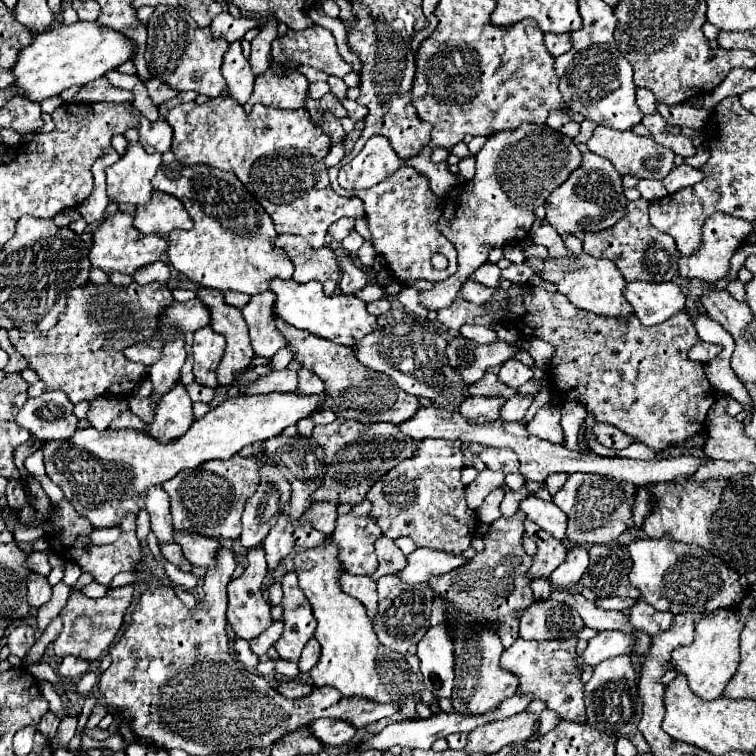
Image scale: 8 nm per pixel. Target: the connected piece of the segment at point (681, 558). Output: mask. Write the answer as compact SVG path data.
M669 534L661 538L637 536L629 544L629 554L633 560L629 580L641 590L641 600L657 610L671 610L673 614L709 612L715 608L733 608L745 596L739 574L729 570L721 558L701 546L675 542Z

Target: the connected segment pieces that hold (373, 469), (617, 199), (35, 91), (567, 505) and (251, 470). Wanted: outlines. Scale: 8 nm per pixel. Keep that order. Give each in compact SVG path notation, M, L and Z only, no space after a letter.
M337 418L335 422L331 424L321 424L321 426L315 426L313 430L313 436L311 440L319 442L325 450L325 462L329 462L327 466L327 476L323 480L323 484L319 486L319 490L313 494L313 500L315 502L323 502L323 500L329 500L329 502L339 502L339 504L345 504L345 502L351 502L351 504L361 504L365 494L369 492L369 488L383 476L387 474L389 470L393 470L401 460L405 458L411 458L417 450L417 440L405 436L395 424L389 424L389 422L379 422L379 424L363 424L359 420L343 420L343 418Z
M585 152L581 166L563 182L563 186L555 188L553 194L545 202L547 222L559 234L575 234L579 231L597 232L611 228L619 222L627 212L627 198L621 186L621 174L613 168L613 164L593 152Z
M75 22L71 26L61 24L59 28L37 34L35 42L19 52L19 62L13 68L17 82L13 86L23 88L23 96L31 100L45 100L61 94L63 90L93 82L105 72L119 68L123 62L131 60L137 46L133 40L115 32L113 28L99 26L97 22Z
M571 474L565 486L553 494L553 502L567 514L569 530L565 544L579 542L581 546L605 544L619 538L633 526L633 502L637 486L631 482L619 482L603 474Z
M255 456L229 458L227 462L203 462L195 470L183 470L163 490L171 498L173 526L177 530L191 530L217 540L235 540L241 534L241 512L247 498L259 486L259 462Z

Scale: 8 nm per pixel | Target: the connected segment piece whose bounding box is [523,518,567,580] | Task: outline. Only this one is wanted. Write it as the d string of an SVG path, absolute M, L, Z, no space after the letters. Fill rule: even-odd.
M525 518L525 532L527 536L535 538L537 542L537 554L533 558L533 564L527 572L527 576L533 580L533 578L539 578L539 576L549 576L555 568L559 568L559 564L563 562L563 558L567 556L567 550L565 550L565 544L563 540L557 540L553 538L551 534L547 534L545 530L539 530L539 526L535 526L531 520Z

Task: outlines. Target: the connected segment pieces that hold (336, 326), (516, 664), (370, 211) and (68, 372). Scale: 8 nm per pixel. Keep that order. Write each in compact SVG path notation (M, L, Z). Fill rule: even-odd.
M273 278L269 282L269 290L273 290L275 294L275 314L283 318L283 322L299 330L307 330L319 338L331 340L335 344L353 346L355 340L371 334L377 328L377 318L365 310L363 300L359 300L357 296L345 296L345 294L327 296L319 280L297 284L293 280Z
M517 638L501 656L501 666L505 670L511 670L519 676L519 690L523 690L523 694L531 694L533 700L545 700L547 708L555 710L561 718L565 720L573 720L573 722L587 722L585 716L585 706L583 706L583 682L581 682L581 674L575 674L575 644L577 640L523 640Z
M401 166L401 170L385 178L385 186L373 186L371 190L351 190L351 192L339 186L335 168L329 168L329 176L331 176L331 188L339 196L357 196L363 200L373 246L377 254L385 258L385 264L395 280L403 282L405 286L407 282L415 280L441 282L457 272L457 250L437 230L437 222L443 214L443 210L439 208L439 198L429 190L427 178L423 178L417 170L413 170L411 166ZM437 252L449 258L447 270L435 270L431 266L431 256Z
M87 282L69 290L67 308L61 312L57 324L49 332L21 332L9 330L9 342L21 352L29 368L45 382L45 390L61 390L77 404L95 396L127 398L135 386L149 376L145 364L135 364L125 358L123 350L153 338L161 312L173 304L171 290L163 284L113 286Z

